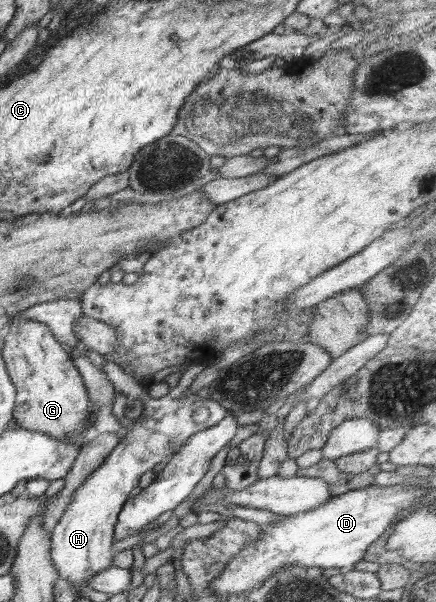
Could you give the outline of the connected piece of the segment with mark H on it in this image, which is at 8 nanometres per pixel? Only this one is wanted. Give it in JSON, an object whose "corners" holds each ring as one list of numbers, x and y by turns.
{"corners":[[193,361,182,374,179,384,161,398,153,398,146,388,131,374,121,370,115,362,103,366,114,390,127,398,143,399,143,412,129,428,125,439,108,455,108,458,73,492,71,503,50,534,51,561,59,576,75,585,88,586,93,575,113,565,114,527,124,503,130,499,131,491,138,486,140,477,174,454,193,434,221,422,229,411,213,399,204,399,188,391,196,376,207,368,204,361]]}

